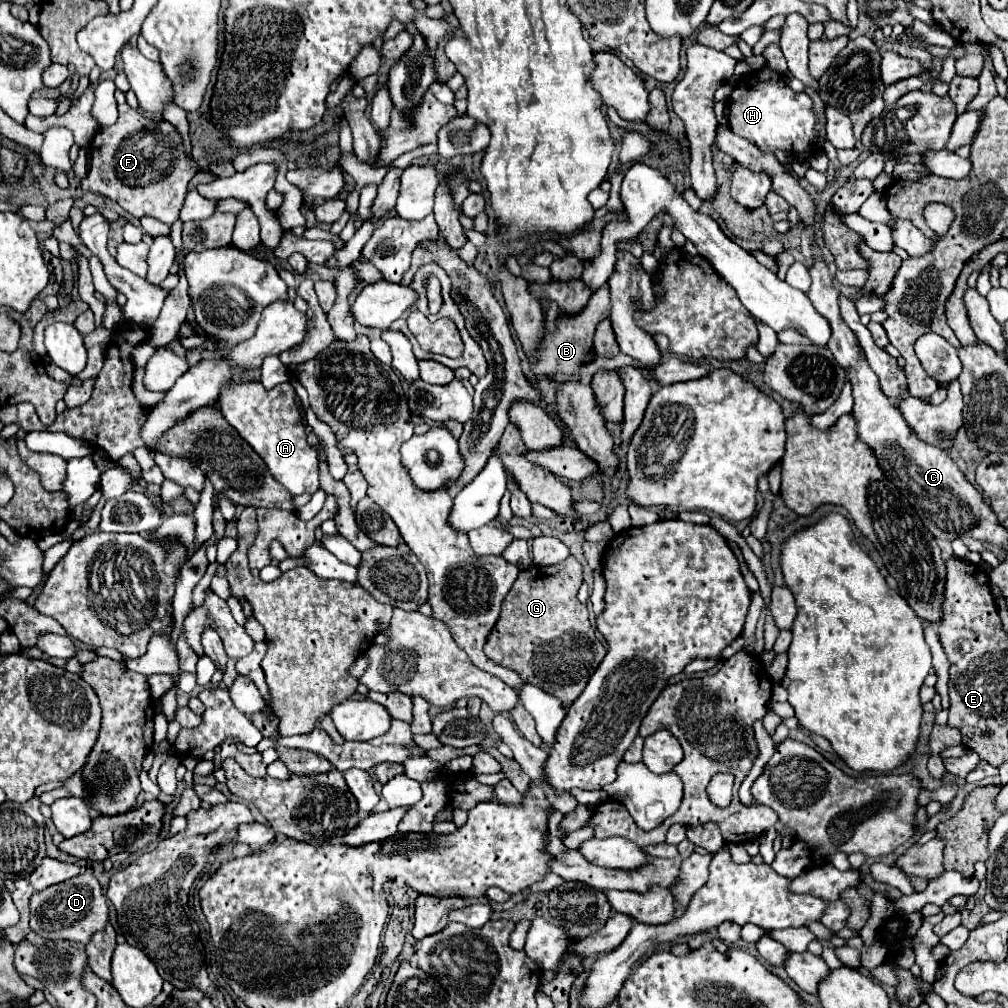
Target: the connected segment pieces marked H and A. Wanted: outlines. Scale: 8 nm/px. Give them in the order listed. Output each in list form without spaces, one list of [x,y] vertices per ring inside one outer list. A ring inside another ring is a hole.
[[[762,68],[756,70],[748,76],[744,76],[742,80],[738,80],[732,96],[728,98],[728,110],[730,110],[730,130],[736,132],[738,136],[748,138],[752,144],[756,144],[762,152],[774,152],[774,150],[784,150],[788,154],[802,154],[804,150],[814,150],[818,136],[814,132],[814,124],[816,124],[816,116],[812,110],[812,100],[808,94],[796,94],[788,84],[786,78],[782,78],[780,74],[776,74],[770,68]]]
[[[290,382],[266,390],[262,384],[232,384],[218,398],[218,408],[232,428],[262,456],[272,476],[290,492],[314,494],[318,490],[318,458],[306,442],[302,414],[296,408],[296,390]]]

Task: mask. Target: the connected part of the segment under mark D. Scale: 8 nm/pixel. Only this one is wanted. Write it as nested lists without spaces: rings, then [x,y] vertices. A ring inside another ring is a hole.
[[[80,874],[42,892],[34,892],[30,898],[30,912],[30,928],[38,936],[52,940],[74,940],[88,944],[90,938],[108,924],[108,902],[100,882],[92,874]]]

